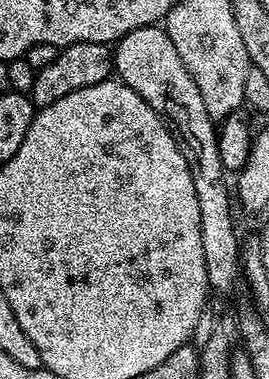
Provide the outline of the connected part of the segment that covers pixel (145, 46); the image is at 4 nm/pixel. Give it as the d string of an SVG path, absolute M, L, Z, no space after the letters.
M144 25L116 42L112 50L112 68L121 82L134 89L173 132L179 151L183 151L183 159L187 159L191 179L195 179L199 219L205 217L205 233L225 233L221 241L229 241L229 227L235 223L235 205L231 200L230 182L229 185L225 182L227 171L219 159L217 129L207 115L207 107L203 107L203 95L199 95L195 79L191 79L187 67L183 67L183 59L179 59L179 51L175 51L175 43L171 43L164 28Z

